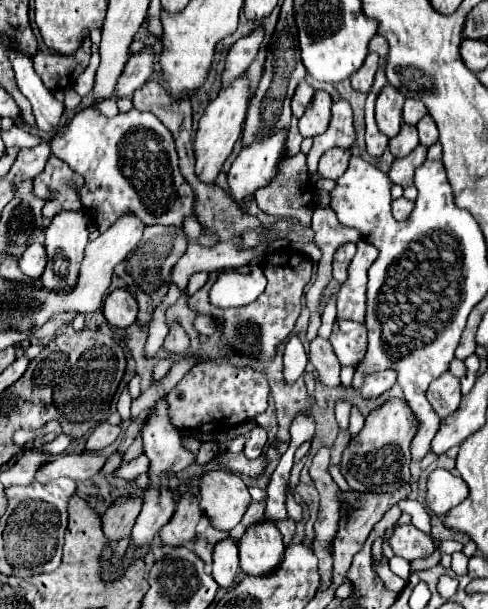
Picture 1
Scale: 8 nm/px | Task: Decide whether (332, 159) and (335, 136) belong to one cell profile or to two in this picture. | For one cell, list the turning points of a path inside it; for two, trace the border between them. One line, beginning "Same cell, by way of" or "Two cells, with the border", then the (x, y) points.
Two cells, with the border (317, 174), (319, 160), (321, 159), (321, 156), (325, 152), (327, 152), (327, 150), (332, 150), (333, 148), (340, 148), (345, 150), (350, 149)

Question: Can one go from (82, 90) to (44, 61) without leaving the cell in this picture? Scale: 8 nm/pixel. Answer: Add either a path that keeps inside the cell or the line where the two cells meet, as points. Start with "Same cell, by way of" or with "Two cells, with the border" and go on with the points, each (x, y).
Two cells, with the border (72, 88), (77, 78), (79, 78), (79, 76), (83, 74), (85, 69), (89, 66), (92, 54)

